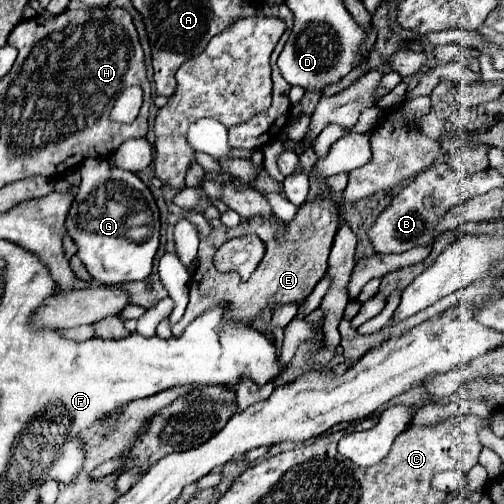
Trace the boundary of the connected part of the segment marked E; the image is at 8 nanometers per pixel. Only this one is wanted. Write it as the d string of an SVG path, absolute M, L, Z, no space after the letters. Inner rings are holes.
M314 200L314 202L306 202L298 208L296 218L288 224L290 232L284 238L284 244L276 244L276 240L272 240L272 224L264 224L264 220L242 220L238 228L228 230L228 228L214 228L212 234L208 238L200 236L200 250L198 250L198 258L200 258L200 266L196 268L196 272L192 274L190 280L190 302L188 308L182 316L182 320L172 328L172 334L178 338L182 336L184 328L198 318L202 312L226 304L226 312L224 312L224 320L228 322L240 322L244 326L252 326L254 330L260 330L260 326L264 326L264 320L260 318L264 310L274 310L276 306L282 304L292 304L292 302L302 302L318 284L318 280L326 274L328 270L328 256L330 256L330 248L334 242L334 234L340 226L340 216L338 216L338 206L332 200ZM248 234L257 235L264 246L266 246L266 254L262 258L262 262L258 264L256 272L252 272L252 276L244 282L240 276L236 276L236 272L220 272L214 266L214 254L216 250L224 244L224 242L234 238Z

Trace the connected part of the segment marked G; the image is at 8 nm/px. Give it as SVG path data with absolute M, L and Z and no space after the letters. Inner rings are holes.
M84 158L80 166L82 184L76 188L76 198L66 218L66 228L78 246L78 256L86 264L90 276L100 284L124 284L146 280L152 274L154 256L160 246L160 212L148 186L132 172L108 168L104 158Z

